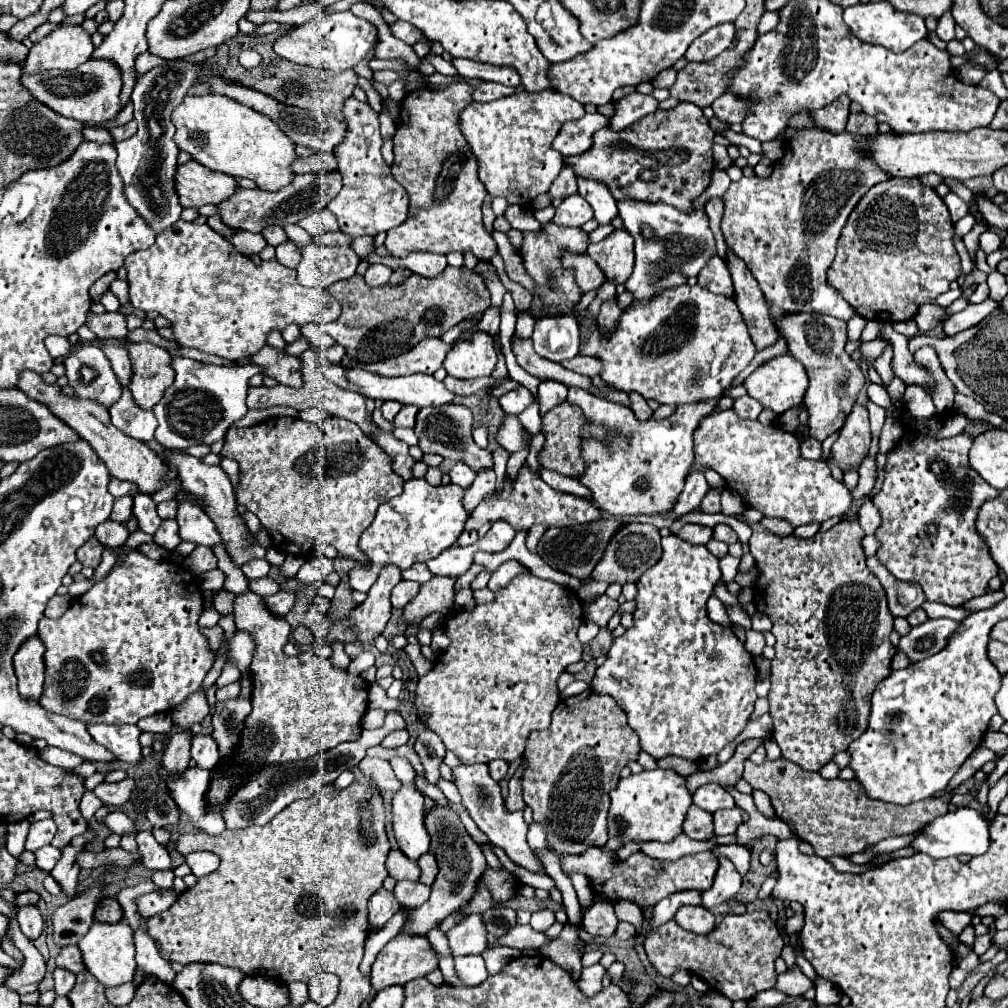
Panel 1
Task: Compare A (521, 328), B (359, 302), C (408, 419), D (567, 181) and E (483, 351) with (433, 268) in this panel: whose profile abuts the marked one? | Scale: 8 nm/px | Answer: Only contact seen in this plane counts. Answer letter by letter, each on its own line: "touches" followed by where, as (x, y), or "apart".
A: apart
B: touches (428, 276)
C: apart
D: apart
E: apart

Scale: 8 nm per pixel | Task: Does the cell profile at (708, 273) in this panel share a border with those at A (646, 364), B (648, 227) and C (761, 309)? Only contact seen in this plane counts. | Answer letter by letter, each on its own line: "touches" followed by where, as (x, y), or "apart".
A: touches (714, 293)
B: touches (705, 264)
C: touches (731, 277)

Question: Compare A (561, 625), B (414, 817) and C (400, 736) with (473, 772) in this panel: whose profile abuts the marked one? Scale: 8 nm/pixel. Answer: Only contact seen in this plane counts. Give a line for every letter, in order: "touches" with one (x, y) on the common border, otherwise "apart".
A: touches (474, 763)
B: apart
C: apart

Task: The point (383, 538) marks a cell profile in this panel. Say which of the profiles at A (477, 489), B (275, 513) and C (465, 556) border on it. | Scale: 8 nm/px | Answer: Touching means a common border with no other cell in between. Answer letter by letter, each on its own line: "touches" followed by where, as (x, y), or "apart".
A: touches (463, 502)
B: touches (369, 526)
C: touches (439, 554)

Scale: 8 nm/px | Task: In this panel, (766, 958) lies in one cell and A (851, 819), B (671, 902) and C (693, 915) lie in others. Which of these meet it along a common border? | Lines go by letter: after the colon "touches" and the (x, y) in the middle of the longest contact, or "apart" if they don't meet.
A: apart
B: touches (662, 925)
C: touches (693, 931)

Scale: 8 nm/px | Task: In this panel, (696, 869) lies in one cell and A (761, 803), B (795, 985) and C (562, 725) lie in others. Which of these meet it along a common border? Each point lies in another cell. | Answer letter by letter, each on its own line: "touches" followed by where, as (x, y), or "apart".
A: apart
B: apart
C: touches (582, 851)

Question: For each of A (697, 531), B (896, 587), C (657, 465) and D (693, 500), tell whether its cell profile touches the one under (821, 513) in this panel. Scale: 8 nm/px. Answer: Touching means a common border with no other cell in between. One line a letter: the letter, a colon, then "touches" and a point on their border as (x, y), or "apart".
A: apart
B: apart
C: touches (693, 440)
D: touches (698, 468)

